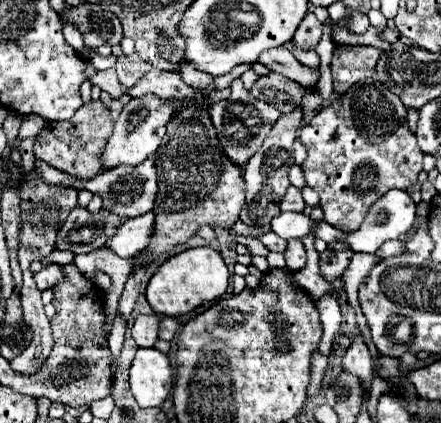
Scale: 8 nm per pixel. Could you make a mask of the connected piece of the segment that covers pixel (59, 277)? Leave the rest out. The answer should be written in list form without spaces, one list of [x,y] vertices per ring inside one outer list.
[[[47,264],[41,272],[35,274],[35,282],[37,282],[39,290],[55,288],[63,280],[65,280],[65,274],[63,274],[63,270],[61,270],[59,264]]]

